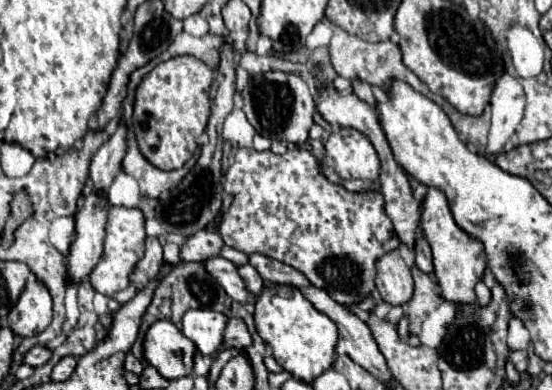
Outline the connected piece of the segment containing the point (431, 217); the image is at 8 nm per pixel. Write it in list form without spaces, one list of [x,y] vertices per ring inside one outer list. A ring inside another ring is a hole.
[[[429,187],[427,195],[423,199],[423,217],[421,217],[421,229],[425,239],[431,245],[433,251],[433,263],[435,263],[435,275],[439,279],[439,289],[441,295],[453,303],[475,303],[475,283],[483,277],[485,265],[487,265],[487,257],[483,251],[483,243],[475,237],[471,237],[467,231],[463,231],[455,219],[453,213],[447,205],[445,195],[435,189]]]

